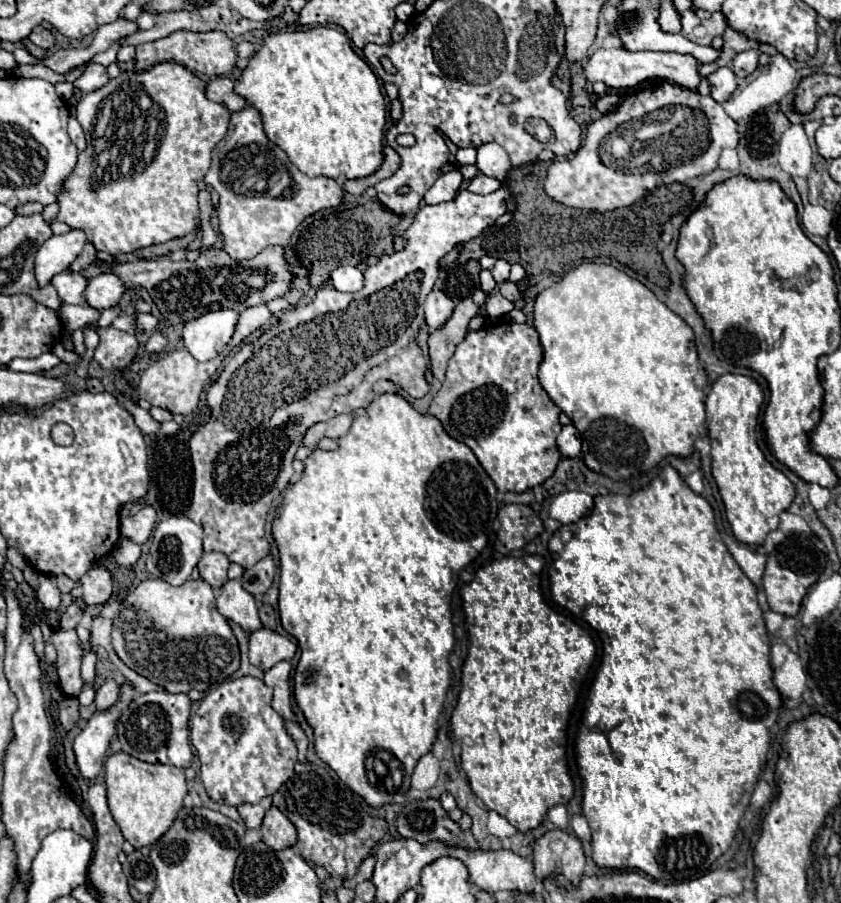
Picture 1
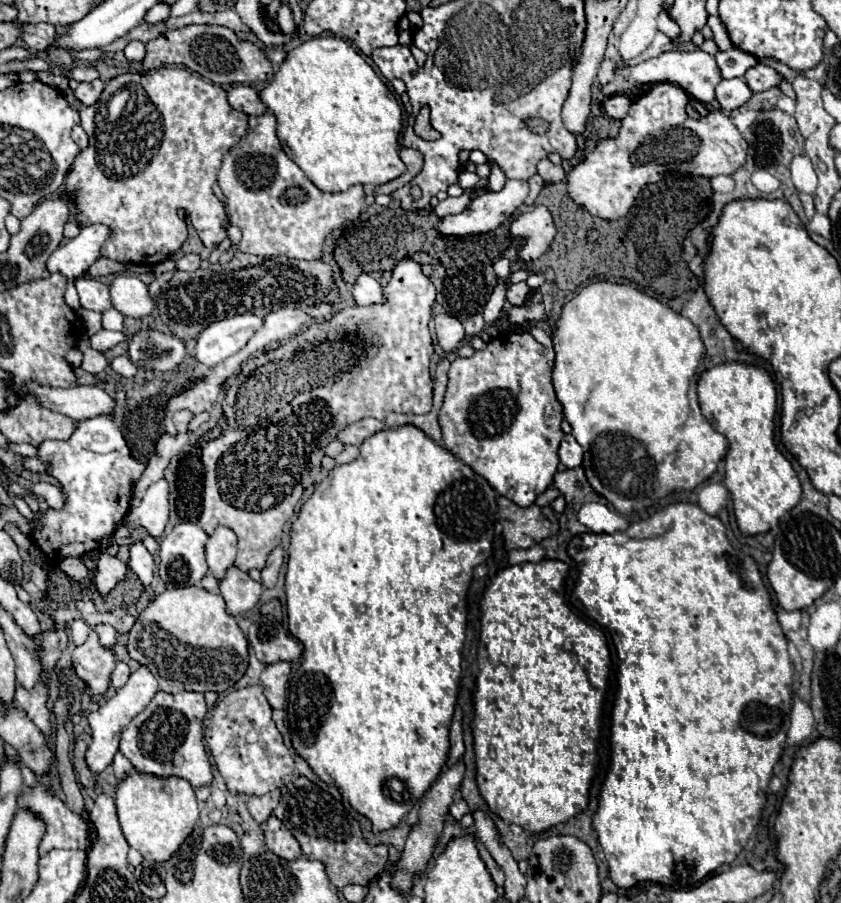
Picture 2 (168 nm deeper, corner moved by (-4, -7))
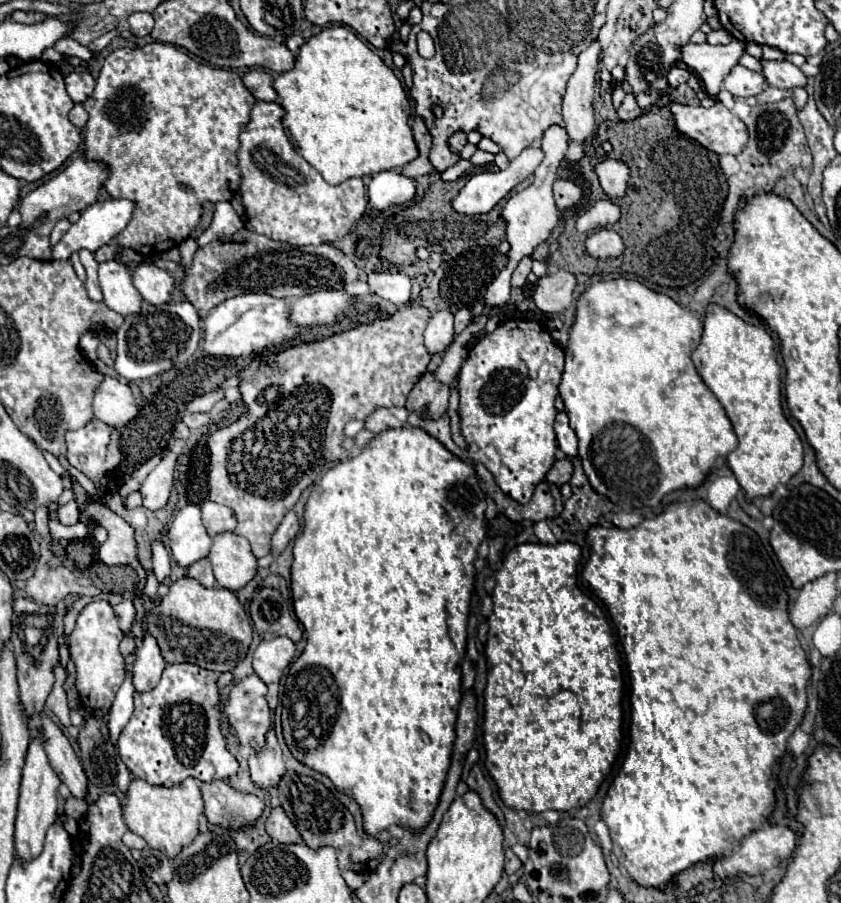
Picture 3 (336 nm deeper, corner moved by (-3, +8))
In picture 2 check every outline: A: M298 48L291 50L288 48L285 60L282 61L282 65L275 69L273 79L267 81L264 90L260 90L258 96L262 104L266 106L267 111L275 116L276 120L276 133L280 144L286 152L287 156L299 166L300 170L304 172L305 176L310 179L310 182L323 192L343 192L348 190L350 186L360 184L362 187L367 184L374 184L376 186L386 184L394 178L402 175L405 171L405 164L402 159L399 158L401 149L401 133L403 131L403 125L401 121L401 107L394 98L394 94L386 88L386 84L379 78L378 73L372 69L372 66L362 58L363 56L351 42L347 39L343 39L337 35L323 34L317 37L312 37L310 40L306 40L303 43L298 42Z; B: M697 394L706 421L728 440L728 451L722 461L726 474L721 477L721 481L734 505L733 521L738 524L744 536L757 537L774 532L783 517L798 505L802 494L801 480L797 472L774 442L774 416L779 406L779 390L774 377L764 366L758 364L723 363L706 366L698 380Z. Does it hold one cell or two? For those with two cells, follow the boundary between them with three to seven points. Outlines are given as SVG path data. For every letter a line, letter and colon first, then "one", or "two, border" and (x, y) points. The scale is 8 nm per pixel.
A: one
B: one

